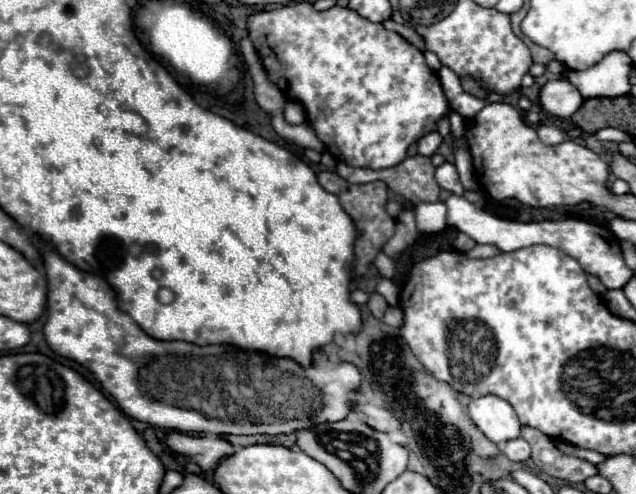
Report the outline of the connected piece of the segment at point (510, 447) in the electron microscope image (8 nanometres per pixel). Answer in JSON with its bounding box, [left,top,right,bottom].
[501,438,531,462]

